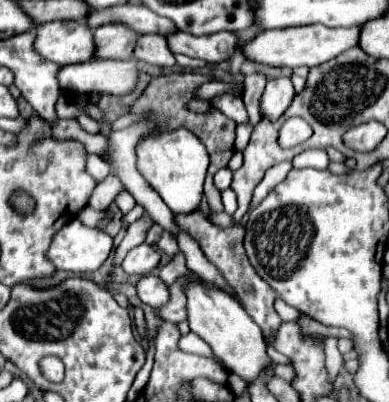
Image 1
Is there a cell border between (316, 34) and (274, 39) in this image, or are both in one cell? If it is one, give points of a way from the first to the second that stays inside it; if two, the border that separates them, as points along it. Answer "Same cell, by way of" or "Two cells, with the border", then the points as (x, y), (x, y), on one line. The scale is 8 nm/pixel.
Same cell, by way of (295, 34)

